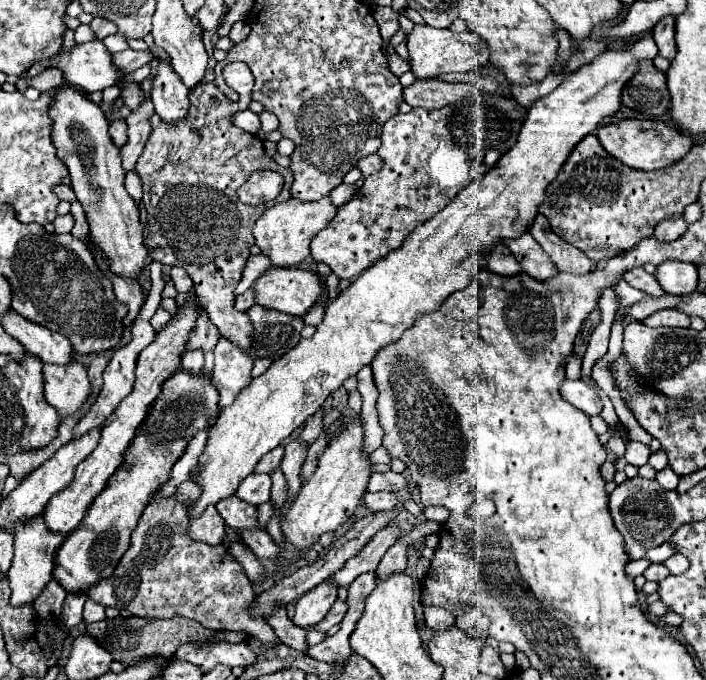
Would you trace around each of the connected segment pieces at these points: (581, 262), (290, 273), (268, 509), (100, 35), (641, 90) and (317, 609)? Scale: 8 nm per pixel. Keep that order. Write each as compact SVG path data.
M537 213L533 223L529 225L529 233L535 237L535 241L543 247L543 251L553 259L553 263L565 271L565 273L589 273L591 271L591 259L581 253L579 249L567 245L561 237L555 237L551 233L551 227L547 225L547 219Z
M273 267L269 271L265 271L255 283L253 283L253 293L255 293L255 303L269 307L269 309L277 309L289 315L299 315L303 317L311 305L315 305L317 301L321 301L323 305L329 301L323 295L323 285L319 281L319 277L311 271L305 269L297 269L297 267Z
M270 501L265 502L257 507L258 510L258 525L265 528L268 521L274 513L274 507Z
M95 17L89 27L93 29L93 33L95 33L97 39L105 39L107 35L117 33L117 25L115 25L115 23L111 23L111 21L107 21L107 19L99 19L99 17Z
M643 59L637 73L627 81L621 93L625 107L641 113L643 117L657 119L669 107L669 89L665 73L657 71L653 61Z
M321 583L317 589L307 591L295 603L293 623L303 629L313 629L329 613L331 605L337 601L337 587L331 583Z

